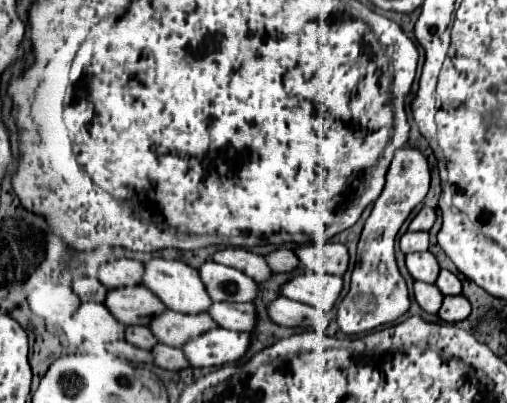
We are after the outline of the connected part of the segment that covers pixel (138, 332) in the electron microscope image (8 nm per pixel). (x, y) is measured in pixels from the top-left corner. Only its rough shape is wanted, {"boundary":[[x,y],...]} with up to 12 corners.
{"boundary":[[126,325],[124,341],[152,349],[158,341],[148,327]]}

